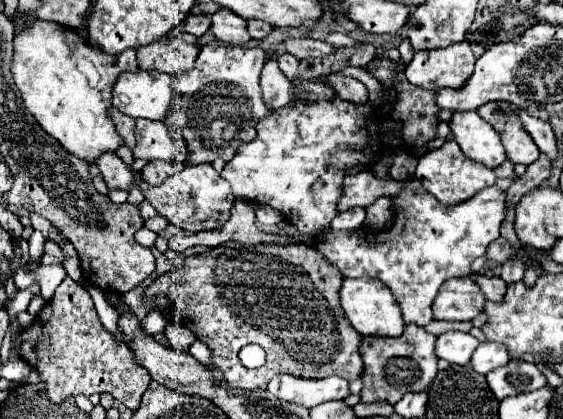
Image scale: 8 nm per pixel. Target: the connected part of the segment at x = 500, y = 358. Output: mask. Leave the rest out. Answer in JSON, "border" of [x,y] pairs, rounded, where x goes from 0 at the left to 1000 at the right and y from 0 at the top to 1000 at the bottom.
{"border":[[[858,816],[851,831],[840,840],[837,854],[837,878],[851,893],[865,893],[893,869],[901,869],[908,854],[901,845],[901,831],[883,816]]]}

